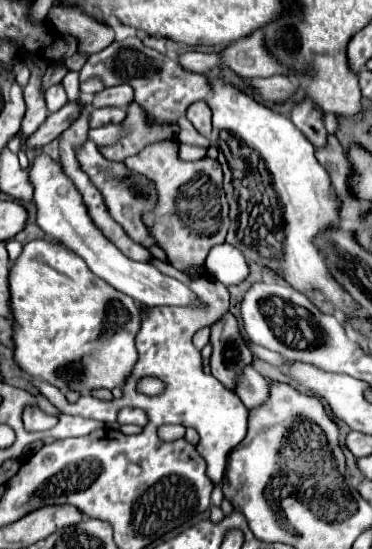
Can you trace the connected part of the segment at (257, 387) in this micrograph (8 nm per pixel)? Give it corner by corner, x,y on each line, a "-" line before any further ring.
253,366
243,368
241,376
235,378
235,394
247,408
255,408
257,404
261,404
267,392
269,392
267,380

